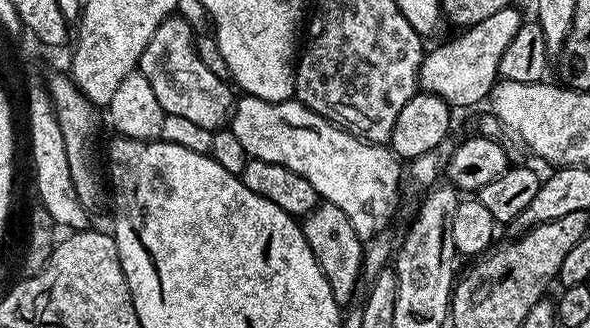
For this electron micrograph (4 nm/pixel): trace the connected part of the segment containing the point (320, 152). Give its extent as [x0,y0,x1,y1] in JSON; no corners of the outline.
[229,96,399,240]

